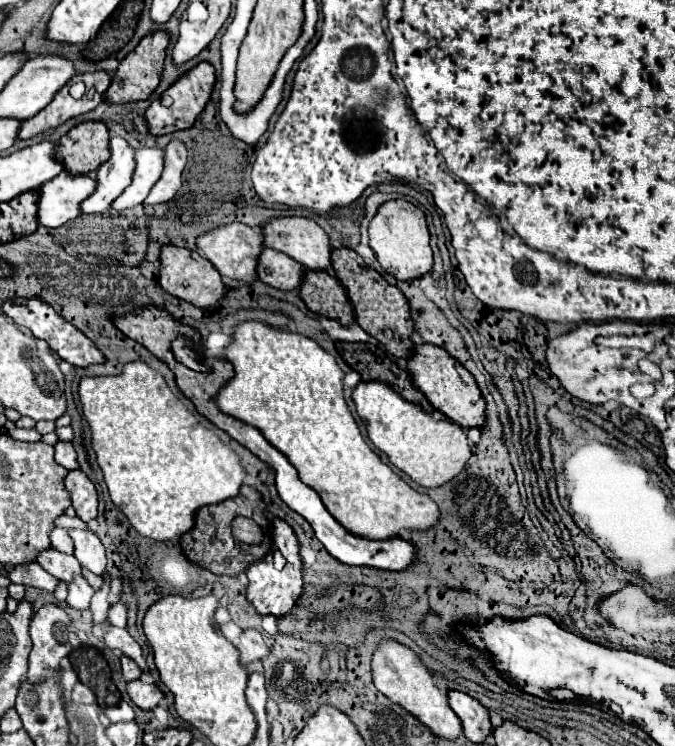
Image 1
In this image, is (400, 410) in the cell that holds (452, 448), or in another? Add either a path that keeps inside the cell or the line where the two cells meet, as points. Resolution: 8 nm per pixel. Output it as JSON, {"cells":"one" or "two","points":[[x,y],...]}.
{"cells":"one","points":[[410,410]]}

